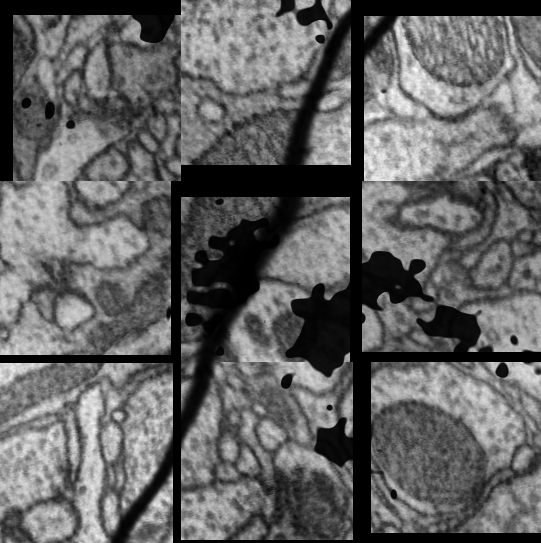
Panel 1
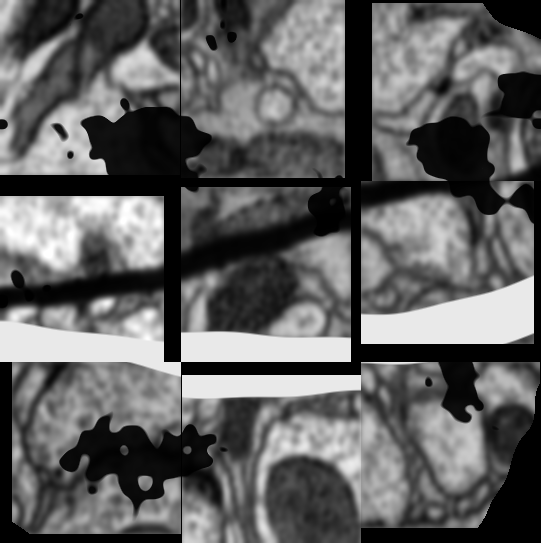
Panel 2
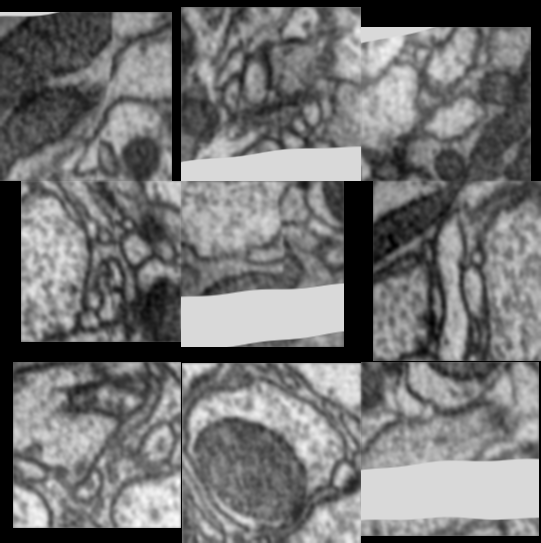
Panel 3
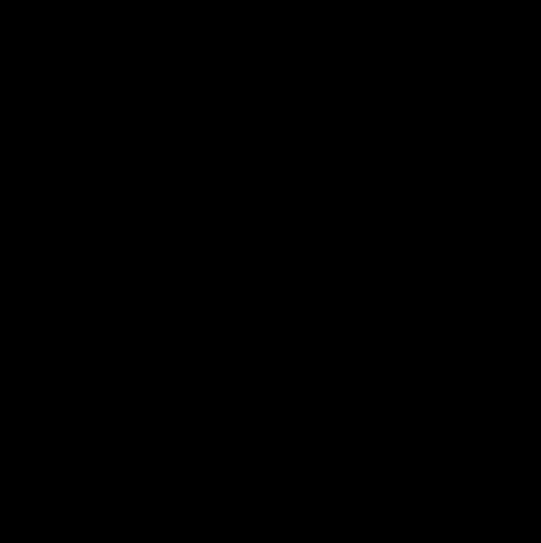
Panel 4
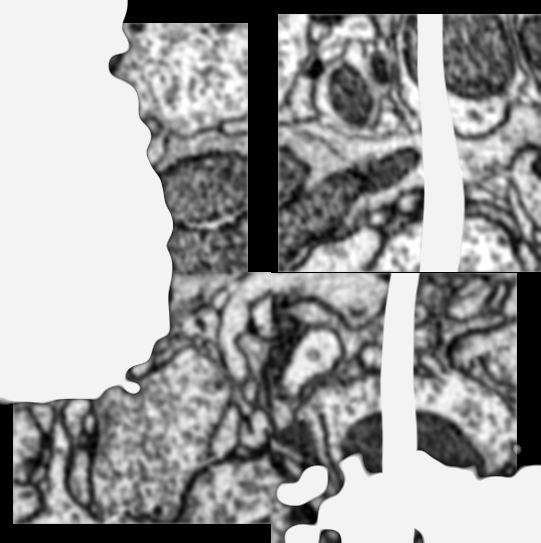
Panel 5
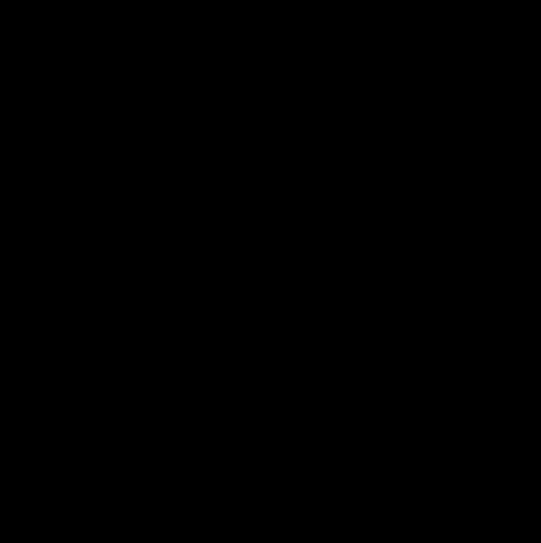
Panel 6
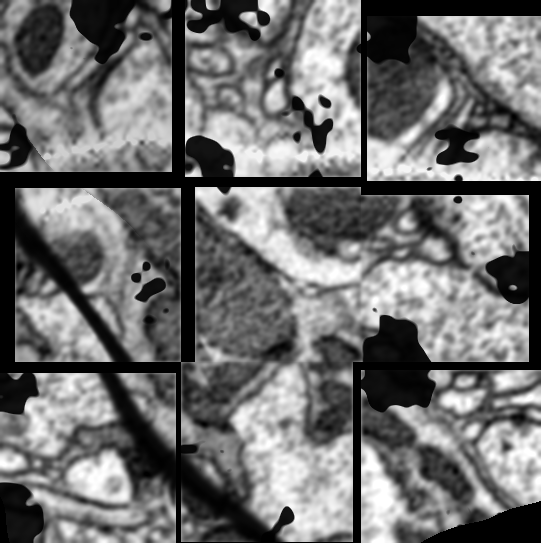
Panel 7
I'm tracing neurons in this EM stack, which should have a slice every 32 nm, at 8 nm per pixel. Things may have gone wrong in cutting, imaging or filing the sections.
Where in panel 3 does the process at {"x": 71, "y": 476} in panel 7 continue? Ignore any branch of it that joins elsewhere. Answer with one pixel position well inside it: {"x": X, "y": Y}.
{"x": 305, "y": 19}

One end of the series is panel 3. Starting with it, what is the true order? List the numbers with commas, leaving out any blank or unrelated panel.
3, 1, 5, 2, 7

